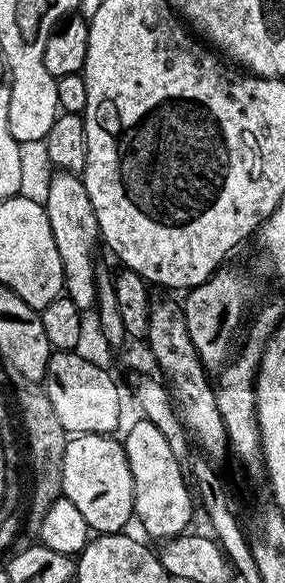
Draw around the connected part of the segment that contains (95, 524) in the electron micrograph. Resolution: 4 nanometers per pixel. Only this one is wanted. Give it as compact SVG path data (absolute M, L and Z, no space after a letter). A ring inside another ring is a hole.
M105 433L71 436L64 447L62 496L80 510L84 523L88 523L95 534L123 532L134 517L134 488L125 444L117 436Z

